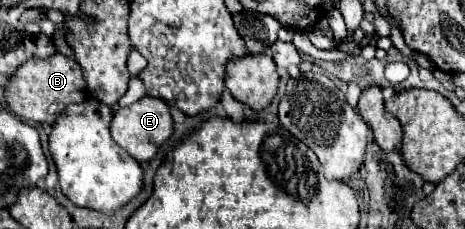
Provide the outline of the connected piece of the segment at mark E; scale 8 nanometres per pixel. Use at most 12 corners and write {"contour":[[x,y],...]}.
{"contour":[[144,96],[120,108],[112,138],[138,162],[172,136],[170,108]]}

